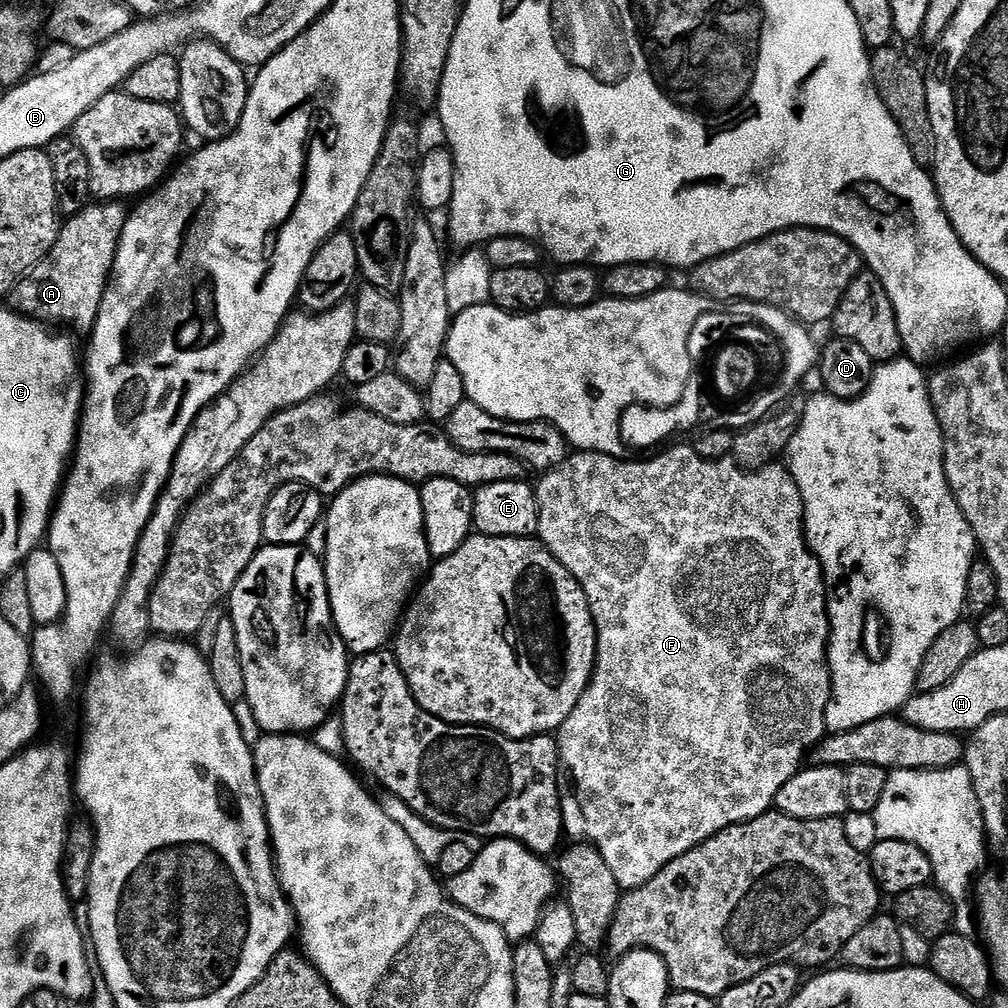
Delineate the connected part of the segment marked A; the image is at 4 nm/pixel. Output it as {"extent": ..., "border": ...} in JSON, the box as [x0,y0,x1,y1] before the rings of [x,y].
{"extent":[10,202,129,330],"border":[[[92,202],[77,216],[67,217],[63,221],[58,238],[54,246],[39,260],[28,275],[12,290],[10,304],[21,316],[31,316],[49,326],[56,324],[73,324],[76,328],[91,330],[102,306],[102,298],[108,289],[108,282],[112,279],[112,267],[118,254],[118,246],[122,238],[122,230],[127,222],[129,213],[124,212],[125,205],[120,202]]]}

